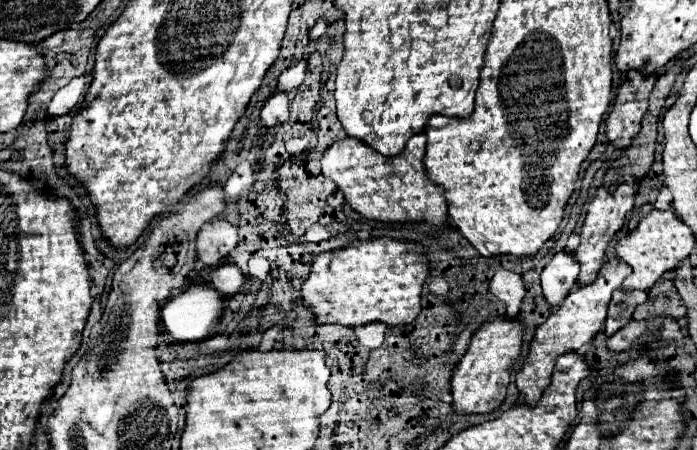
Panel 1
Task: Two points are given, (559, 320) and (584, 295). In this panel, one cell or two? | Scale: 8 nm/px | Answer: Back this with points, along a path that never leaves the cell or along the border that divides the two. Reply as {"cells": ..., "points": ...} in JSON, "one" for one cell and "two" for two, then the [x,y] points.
{"cells":"one","points":[[581,314]]}

